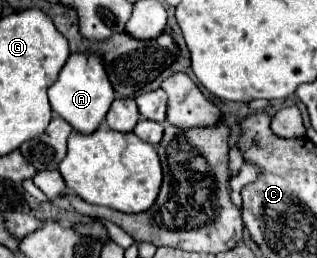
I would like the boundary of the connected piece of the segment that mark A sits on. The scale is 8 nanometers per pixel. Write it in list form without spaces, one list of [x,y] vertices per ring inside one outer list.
[[[97,52],[71,54],[65,66],[61,68],[57,82],[49,88],[49,102],[53,112],[83,134],[91,134],[105,120],[105,114],[109,112],[113,98],[115,90],[107,78],[103,56]]]

